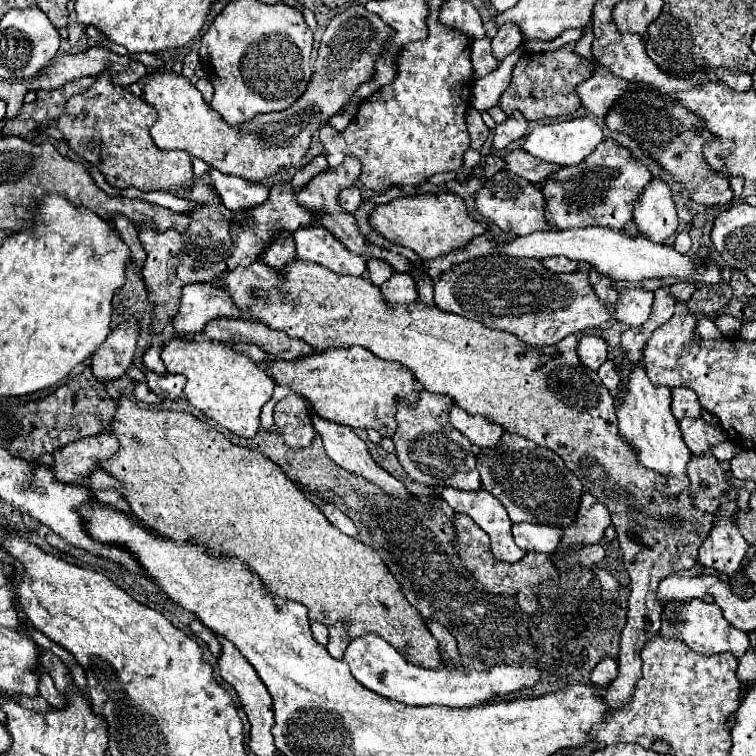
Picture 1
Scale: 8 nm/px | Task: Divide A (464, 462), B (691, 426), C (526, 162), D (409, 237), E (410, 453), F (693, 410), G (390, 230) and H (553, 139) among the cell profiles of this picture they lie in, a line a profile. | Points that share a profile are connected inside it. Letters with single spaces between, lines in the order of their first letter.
A E
B
C
D G
F
H

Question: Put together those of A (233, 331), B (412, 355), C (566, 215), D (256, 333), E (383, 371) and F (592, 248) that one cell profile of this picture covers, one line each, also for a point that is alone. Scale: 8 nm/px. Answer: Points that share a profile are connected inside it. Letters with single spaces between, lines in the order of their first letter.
A D
B
C
E
F

